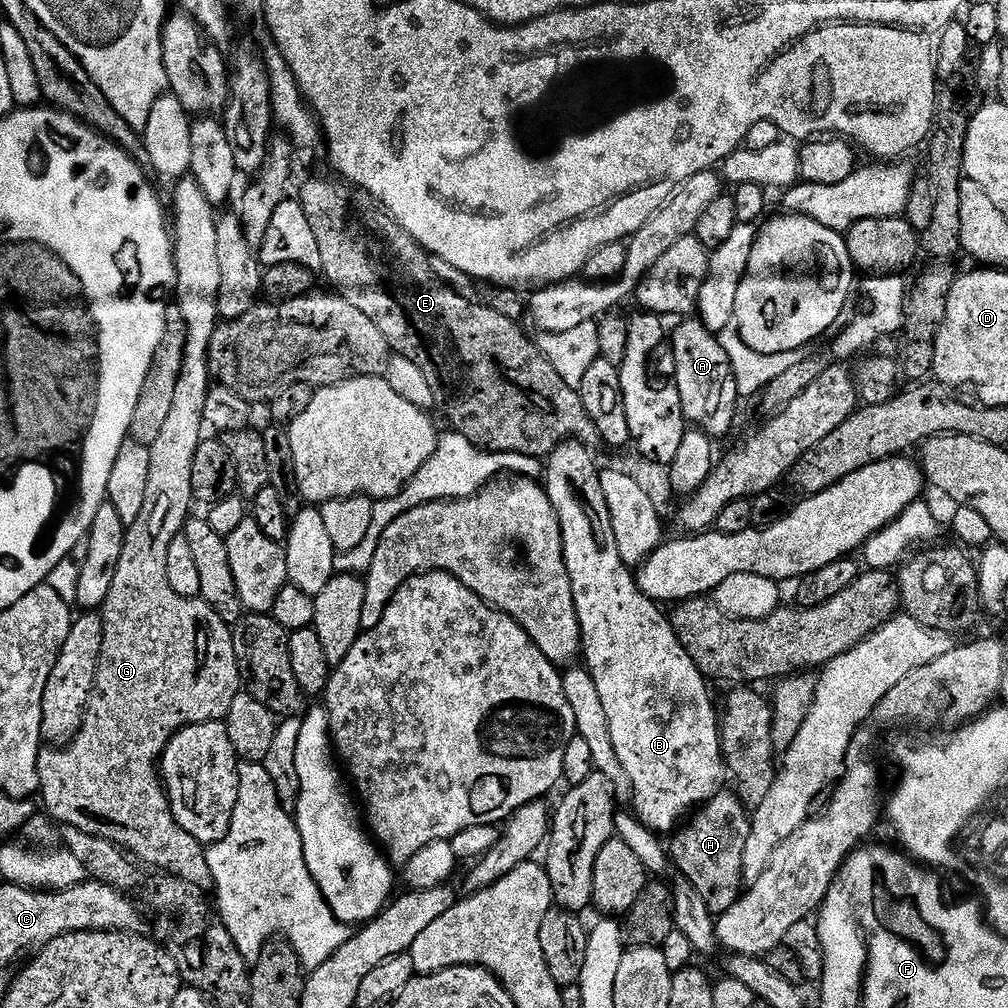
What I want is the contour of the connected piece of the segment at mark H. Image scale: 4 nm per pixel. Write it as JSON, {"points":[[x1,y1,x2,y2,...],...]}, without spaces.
{"points":[[717,791,695,809,691,819,671,837,671,863,680,871,679,875,689,880,698,894,702,894,702,902,706,902,706,906,714,914,730,910,730,906,740,901,746,884,744,851,749,827,749,813,736,797,735,791]]}

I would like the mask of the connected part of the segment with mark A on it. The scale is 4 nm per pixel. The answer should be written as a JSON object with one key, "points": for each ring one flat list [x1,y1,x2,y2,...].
{"points":[[688,318,676,329,671,329,672,360,676,363,674,383,678,390,678,398,682,398,684,410,689,421,692,420,699,431,709,438,724,436,732,428,736,420,736,400,741,394,736,388,735,376,732,373,730,358,719,345,717,337,709,332,697,319]]}

